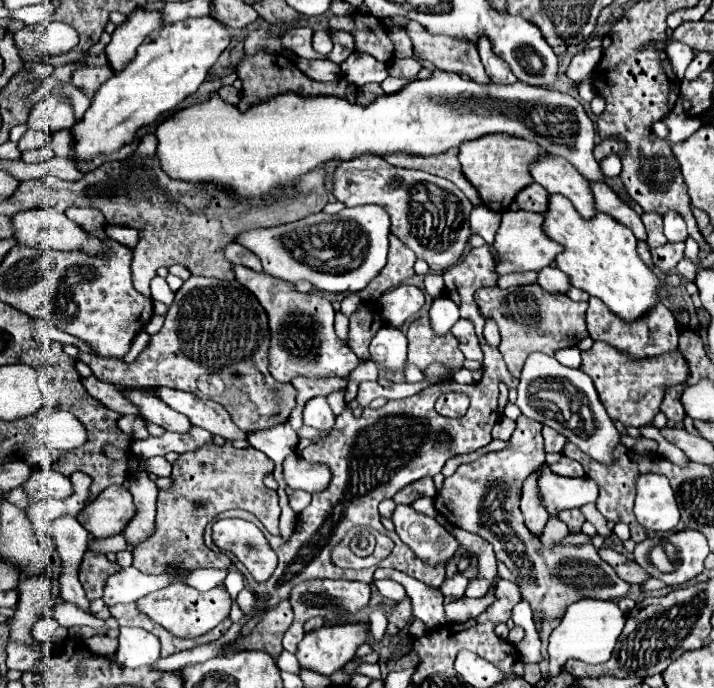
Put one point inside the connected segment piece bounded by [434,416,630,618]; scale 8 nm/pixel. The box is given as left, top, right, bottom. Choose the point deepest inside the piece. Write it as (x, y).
(482, 497)

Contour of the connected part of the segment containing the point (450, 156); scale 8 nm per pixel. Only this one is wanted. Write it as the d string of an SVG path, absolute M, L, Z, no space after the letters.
M451 148L440 156L408 156L408 154L386 154L384 160L392 166L400 168L414 168L414 170L424 170L434 176L442 176L450 182L454 182L474 206L482 206L480 194L476 188L470 184L470 180L462 174L462 166L458 162L459 148Z

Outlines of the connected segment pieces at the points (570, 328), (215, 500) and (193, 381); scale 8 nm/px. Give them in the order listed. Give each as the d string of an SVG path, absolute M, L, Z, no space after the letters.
M538 284L516 286L508 290L500 288L480 288L476 292L476 304L484 318L492 318L500 328L500 346L508 370L512 376L520 378L522 366L532 352L544 352L554 356L562 348L576 346L588 336L586 330L586 308L588 302L574 302L566 294L550 294Z
M230 442L204 444L198 450L184 452L172 464L172 486L158 490L156 534L134 548L134 566L144 574L162 574L168 568L228 568L230 558L204 546L204 528L220 512L240 508L254 514L264 528L280 536L278 494L264 484L264 476L274 472L274 462L260 450L238 450Z
M190 276L182 288L176 292L174 304L170 306L164 326L158 334L150 336L148 348L144 348L132 364L126 364L118 358L100 358L92 354L80 354L80 360L86 362L94 376L104 382L124 384L124 386L146 386L146 388L178 388L184 392L192 392L198 398L214 400L230 414L232 422L242 432L256 432L264 428L272 428L288 420L294 408L296 390L292 384L276 382L268 372L268 318L264 308L258 304L256 296L244 288L240 282L222 282L216 278Z

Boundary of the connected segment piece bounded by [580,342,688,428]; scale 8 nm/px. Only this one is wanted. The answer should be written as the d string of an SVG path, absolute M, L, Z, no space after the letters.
M594 342L590 350L582 352L580 370L592 378L608 416L612 420L620 420L624 426L636 428L654 420L660 412L660 400L668 386L682 384L688 378L688 364L680 360L678 350L672 352L672 356L656 356L654 360L628 360L628 356L618 354L616 348L608 348L608 344L602 342Z

